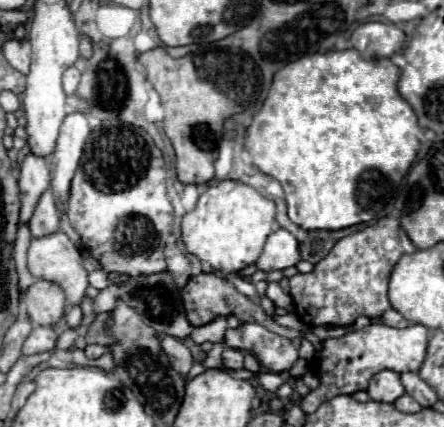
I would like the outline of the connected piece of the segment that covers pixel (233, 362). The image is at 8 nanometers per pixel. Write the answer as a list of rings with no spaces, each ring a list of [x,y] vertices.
[[[227,348],[223,352],[223,362],[225,362],[227,368],[241,370],[243,368],[243,352],[241,350],[233,350],[233,348]]]

